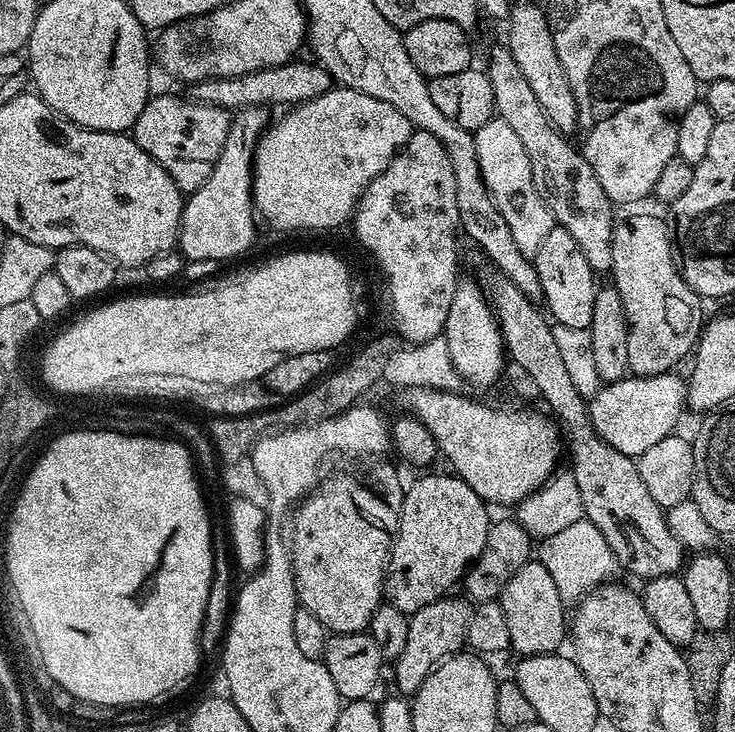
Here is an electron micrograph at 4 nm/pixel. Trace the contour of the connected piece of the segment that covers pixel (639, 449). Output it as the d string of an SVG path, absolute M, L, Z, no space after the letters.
M675 371L663 372L657 376L629 374L622 380L605 383L588 400L588 417L592 419L592 425L596 428L597 434L607 444L614 446L614 450L633 458L638 458L657 442L662 442L662 438L673 435L677 431L676 423L679 422L680 415L686 412L688 402L688 386L685 377L676 375Z

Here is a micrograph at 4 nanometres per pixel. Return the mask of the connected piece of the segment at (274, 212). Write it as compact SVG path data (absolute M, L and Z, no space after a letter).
M334 86L326 94L287 109L281 120L273 119L256 144L252 161L252 203L259 219L280 232L299 228L336 228L351 221L356 203L366 186L408 145L413 126L390 102L370 98L353 88Z

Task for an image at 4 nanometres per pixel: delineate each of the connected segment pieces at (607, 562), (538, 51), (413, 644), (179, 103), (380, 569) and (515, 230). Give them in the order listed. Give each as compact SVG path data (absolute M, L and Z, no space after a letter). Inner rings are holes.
M587 518L565 526L560 533L543 537L538 548L538 559L546 566L550 578L554 578L554 586L558 586L558 594L566 602L576 602L593 588L599 588L613 579L618 572L616 555L610 550L606 538L602 538L602 530L594 526Z
M520 4L511 9L507 21L508 40L506 46L518 62L522 74L530 90L538 97L542 110L546 110L546 118L558 131L565 134L575 133L578 128L578 106L574 102L574 90L570 90L570 82L566 78L566 70L562 70L562 62L558 62L558 50L554 50L554 34L550 34L548 18L543 7L535 8L532 4Z
M445 595L433 604L422 606L422 610L411 613L406 630L406 646L402 654L394 661L396 684L401 693L415 694L422 682L443 660L455 656L465 647L468 638L468 627L472 617L473 605L459 595ZM460 599L460 600L459 600Z
M156 96L138 114L136 125L130 135L150 158L154 158L174 178L174 182L185 194L197 192L210 178L216 165L216 159L226 146L228 131L232 128L233 117L229 109L198 104L195 100L176 96Z
M380 464L372 472L372 484L356 476L332 476L316 485L295 509L290 532L292 569L299 607L310 610L329 633L362 632L372 621L372 615L384 596L384 573L388 553L392 551L394 530L400 525L400 507L405 485L388 464Z
M498 118L486 122L486 126L482 126L474 135L478 166L486 186L502 218L506 218L506 226L510 226L510 234L514 234L514 242L518 242L518 250L522 250L526 257L535 257L538 246L542 246L546 234L557 227L557 222L534 186L534 174L530 158L526 158L526 149L522 147L522 141L518 139L518 134L514 134L512 127Z

